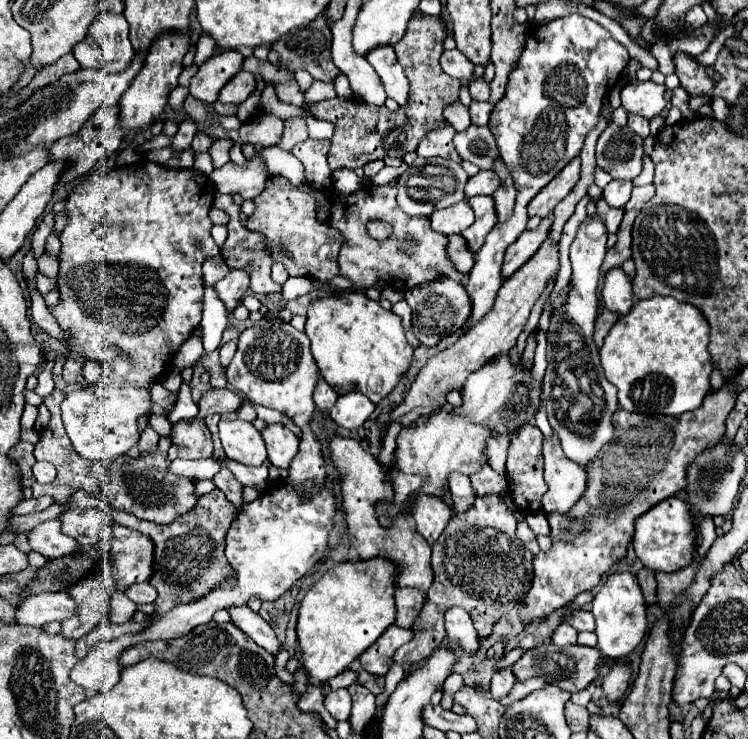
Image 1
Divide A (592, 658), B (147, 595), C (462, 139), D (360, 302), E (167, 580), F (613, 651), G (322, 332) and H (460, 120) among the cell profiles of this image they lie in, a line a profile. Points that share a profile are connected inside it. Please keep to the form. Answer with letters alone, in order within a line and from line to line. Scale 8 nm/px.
A
B
C
D G
E
F
H

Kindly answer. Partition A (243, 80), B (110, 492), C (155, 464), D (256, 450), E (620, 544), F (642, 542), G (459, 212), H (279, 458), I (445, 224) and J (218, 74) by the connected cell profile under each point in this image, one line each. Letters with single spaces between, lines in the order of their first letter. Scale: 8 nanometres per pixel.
A
B C
D
E
F
G I
H
J

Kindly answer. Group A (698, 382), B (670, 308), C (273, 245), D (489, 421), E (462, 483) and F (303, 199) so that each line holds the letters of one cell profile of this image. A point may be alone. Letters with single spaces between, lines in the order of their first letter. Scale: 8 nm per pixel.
A B
C F
D
E

